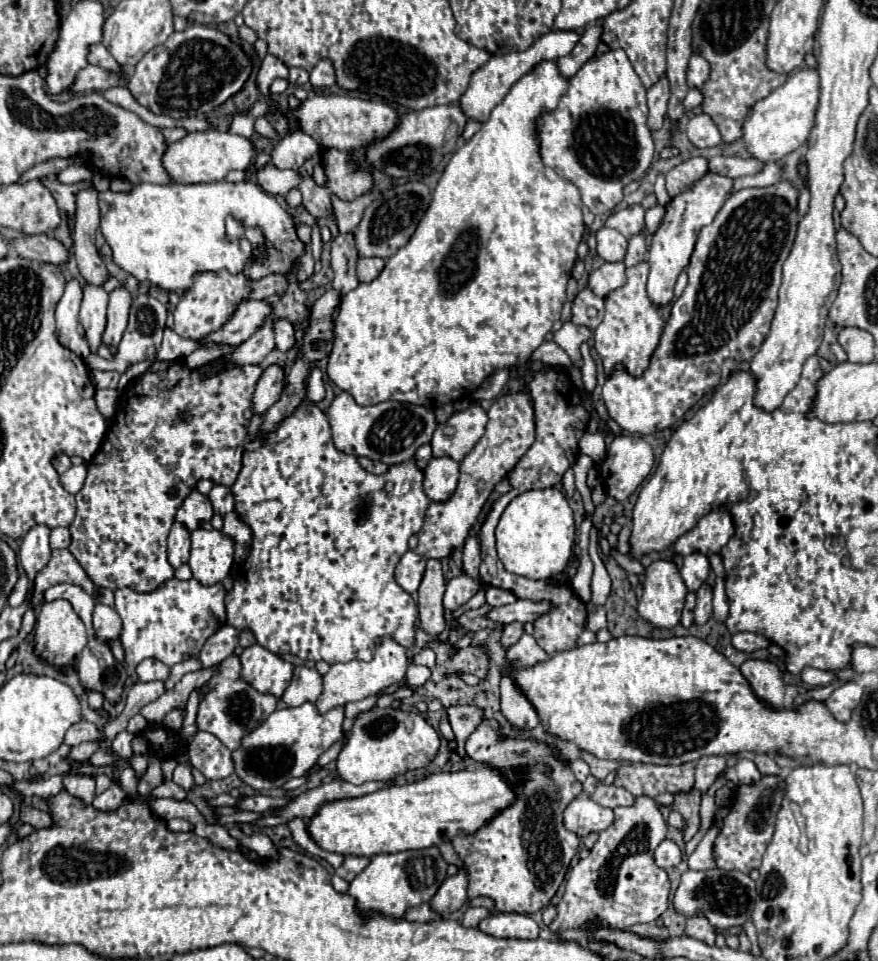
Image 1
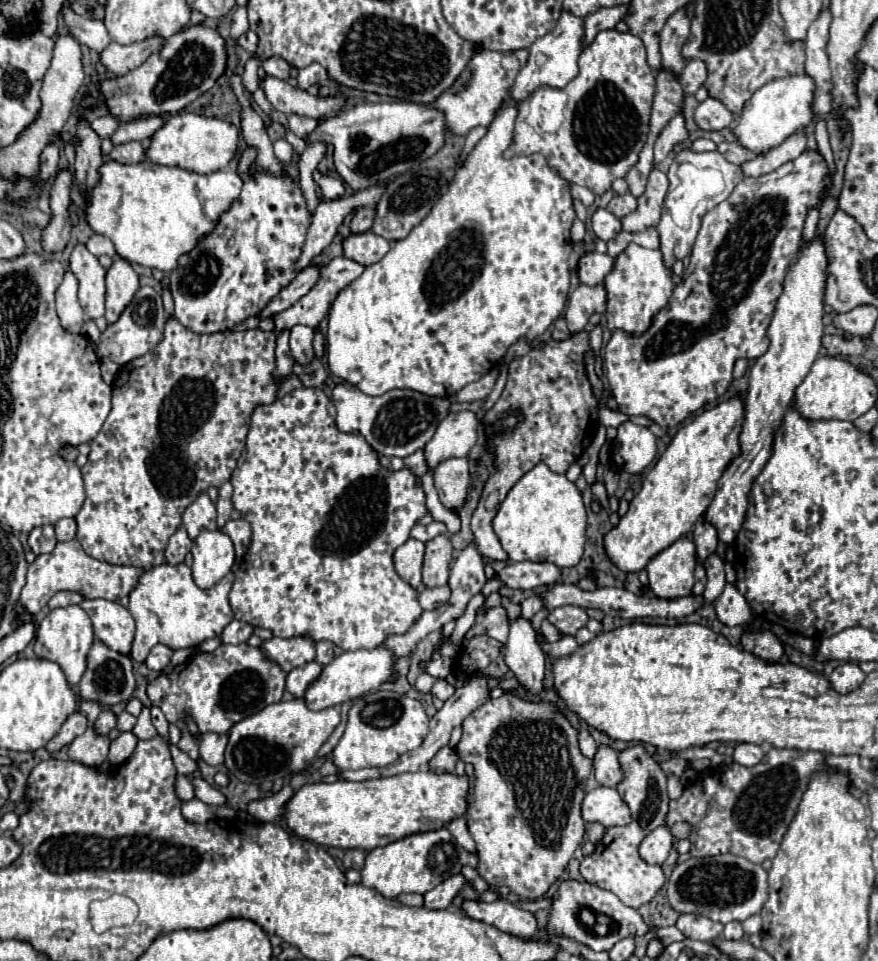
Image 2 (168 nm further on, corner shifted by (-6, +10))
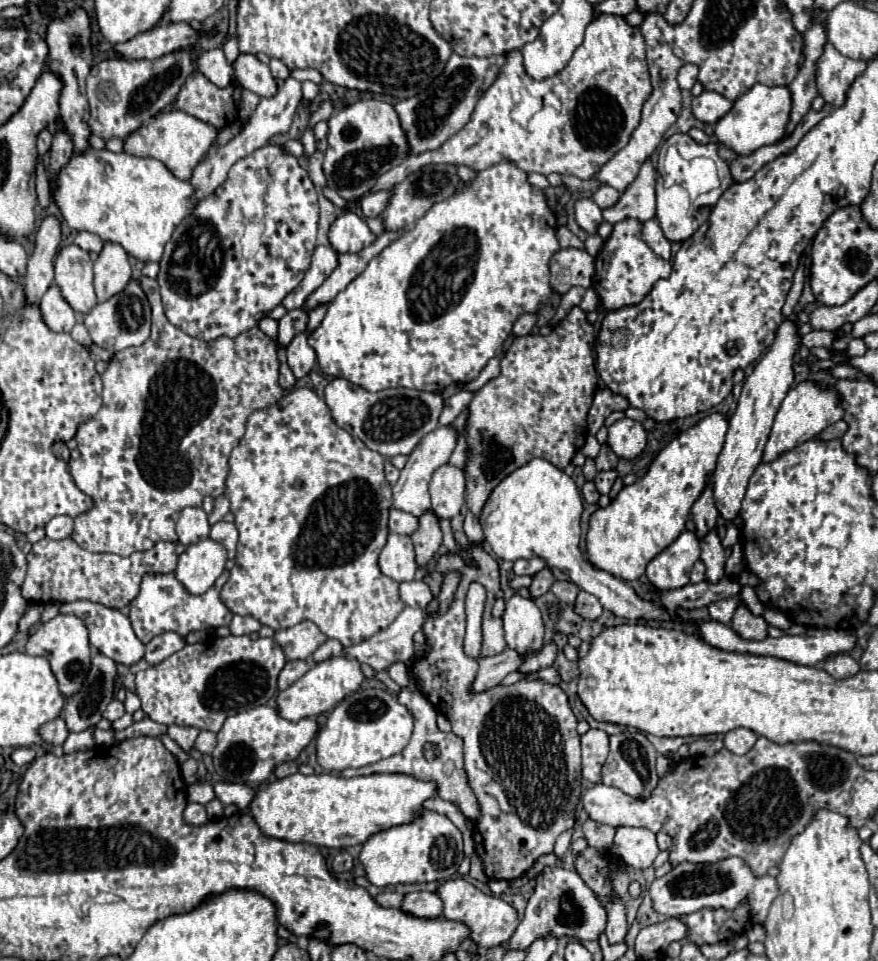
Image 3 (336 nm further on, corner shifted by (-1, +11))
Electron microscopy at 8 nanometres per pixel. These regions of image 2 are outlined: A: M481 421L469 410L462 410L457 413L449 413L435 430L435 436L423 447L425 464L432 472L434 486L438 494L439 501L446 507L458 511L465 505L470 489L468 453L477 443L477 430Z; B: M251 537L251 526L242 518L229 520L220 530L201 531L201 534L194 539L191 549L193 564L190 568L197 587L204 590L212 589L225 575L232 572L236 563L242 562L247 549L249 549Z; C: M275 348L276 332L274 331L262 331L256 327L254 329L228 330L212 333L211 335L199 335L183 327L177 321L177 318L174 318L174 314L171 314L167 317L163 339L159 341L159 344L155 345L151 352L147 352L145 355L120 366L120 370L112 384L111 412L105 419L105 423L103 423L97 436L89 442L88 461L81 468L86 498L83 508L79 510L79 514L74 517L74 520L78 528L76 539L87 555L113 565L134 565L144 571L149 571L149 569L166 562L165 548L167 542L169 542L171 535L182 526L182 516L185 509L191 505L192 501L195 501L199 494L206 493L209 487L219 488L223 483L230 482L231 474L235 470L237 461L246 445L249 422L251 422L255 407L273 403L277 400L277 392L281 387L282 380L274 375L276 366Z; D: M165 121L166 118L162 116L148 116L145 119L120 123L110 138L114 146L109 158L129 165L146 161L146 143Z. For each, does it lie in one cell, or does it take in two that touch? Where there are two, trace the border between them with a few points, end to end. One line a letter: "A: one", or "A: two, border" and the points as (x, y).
A: two, border (466, 458), (447, 458), (433, 472)
B: two, border (219, 530), (230, 538), (236, 562)
C: one
D: two, border (145, 144), (139, 140), (128, 140), (114, 145)

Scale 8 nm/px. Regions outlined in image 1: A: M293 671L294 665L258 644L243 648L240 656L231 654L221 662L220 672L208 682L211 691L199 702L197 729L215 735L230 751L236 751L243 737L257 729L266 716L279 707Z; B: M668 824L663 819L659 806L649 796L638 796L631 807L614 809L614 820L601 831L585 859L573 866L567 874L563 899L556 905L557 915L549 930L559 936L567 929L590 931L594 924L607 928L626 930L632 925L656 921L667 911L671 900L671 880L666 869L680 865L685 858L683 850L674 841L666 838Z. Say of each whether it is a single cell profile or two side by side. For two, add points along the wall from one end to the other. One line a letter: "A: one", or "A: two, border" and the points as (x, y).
A: two, border (239, 656), (239, 676), (259, 692), (270, 693), (278, 701)
B: two, border (666, 838), (653, 851), (653, 860), (658, 866), (665, 869)

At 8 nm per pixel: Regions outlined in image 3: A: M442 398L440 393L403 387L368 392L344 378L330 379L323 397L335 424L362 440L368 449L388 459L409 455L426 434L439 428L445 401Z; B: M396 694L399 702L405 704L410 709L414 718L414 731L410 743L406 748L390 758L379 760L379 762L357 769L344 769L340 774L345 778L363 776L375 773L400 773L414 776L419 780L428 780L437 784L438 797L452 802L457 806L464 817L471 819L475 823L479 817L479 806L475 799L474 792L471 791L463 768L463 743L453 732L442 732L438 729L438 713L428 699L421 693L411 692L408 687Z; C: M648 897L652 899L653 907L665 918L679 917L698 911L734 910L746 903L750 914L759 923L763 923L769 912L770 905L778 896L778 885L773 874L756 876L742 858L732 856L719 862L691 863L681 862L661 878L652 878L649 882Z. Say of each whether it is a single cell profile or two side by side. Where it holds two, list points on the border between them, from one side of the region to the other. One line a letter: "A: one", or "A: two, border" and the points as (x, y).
A: one
B: one
C: one

